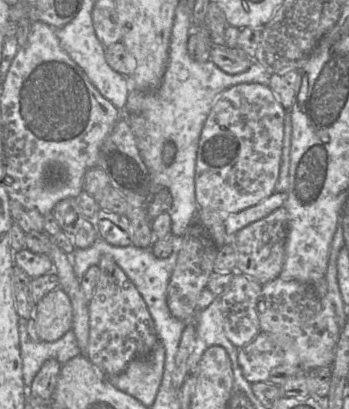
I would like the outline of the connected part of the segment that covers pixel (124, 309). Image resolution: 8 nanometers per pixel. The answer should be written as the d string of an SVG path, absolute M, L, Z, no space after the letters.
M110 255L99 261L99 277L88 303L89 344L85 356L107 377L122 373L134 359L152 352L159 338L148 307L125 272Z

